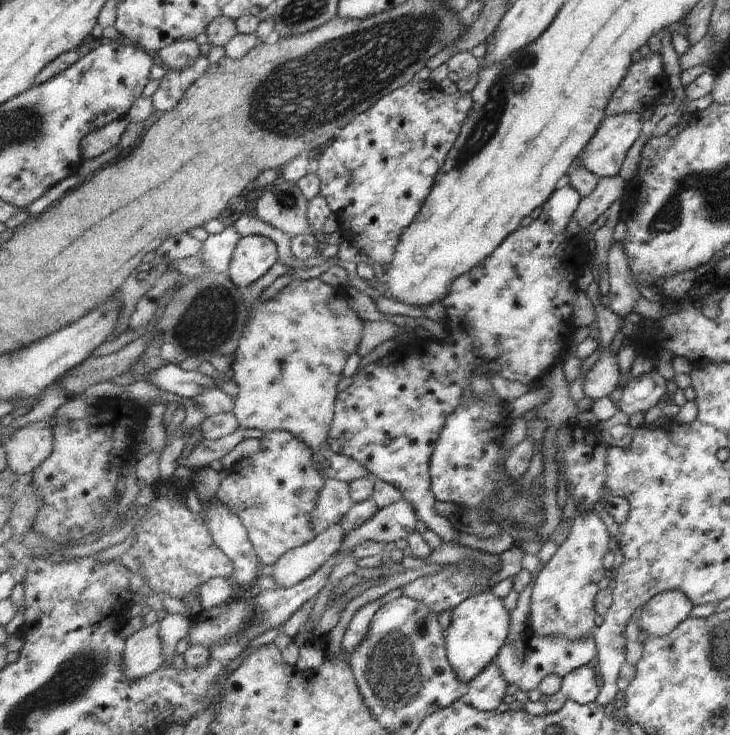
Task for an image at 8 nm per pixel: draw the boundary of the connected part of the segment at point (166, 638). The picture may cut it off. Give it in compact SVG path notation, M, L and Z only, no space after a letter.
M164 613L159 621L159 636L163 640L163 654L165 664L163 668L169 668L173 662L173 656L177 653L177 644L187 637L191 630L191 617L181 614Z

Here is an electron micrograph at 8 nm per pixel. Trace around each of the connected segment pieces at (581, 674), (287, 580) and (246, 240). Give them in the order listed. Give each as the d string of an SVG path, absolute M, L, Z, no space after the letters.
M583 666L562 679L562 688L545 702L545 710L547 713L555 713L567 699L581 705L594 704L599 697L600 686L601 680L597 679L597 672L591 666Z
M343 520L319 535L315 543L291 550L274 565L272 578L280 589L296 586L310 578L340 552L345 536L349 534L341 522Z
M265 236L242 237L233 252L229 278L236 286L248 288L265 277L280 258L277 244Z

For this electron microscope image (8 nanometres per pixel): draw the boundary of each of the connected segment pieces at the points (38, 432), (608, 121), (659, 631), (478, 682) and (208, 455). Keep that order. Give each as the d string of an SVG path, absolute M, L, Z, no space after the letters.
M34 423L8 438L7 448L9 469L17 475L33 473L44 464L54 452L54 433L45 423Z
M635 110L626 114L619 114L618 116L606 116L600 130L597 130L596 137L592 139L592 142L589 142L584 153L581 154L581 157L574 164L589 168L600 179L618 176L621 173L621 168L624 166L625 158L628 157L628 153L639 140L641 131L646 131L641 118L641 111Z
M667 590L655 594L637 614L639 630L643 635L667 636L691 613L693 604L679 590Z
M493 663L468 684L465 700L479 711L493 712L505 702L507 690L509 684L503 672Z
M240 429L226 438L220 440L206 440L203 439L199 445L195 445L191 453L183 458L181 467L191 468L205 468L208 467L213 460L223 460L232 448L239 446L245 440L245 429Z

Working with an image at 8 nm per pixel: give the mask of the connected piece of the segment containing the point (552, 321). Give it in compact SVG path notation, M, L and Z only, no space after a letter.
M563 182L542 207L544 212L539 218L530 226L513 232L495 254L469 274L453 280L449 294L441 301L443 306L447 306L449 316L447 328L450 336L447 340L400 344L399 350L391 356L379 358L359 371L351 385L337 398L327 445L333 452L357 460L374 477L397 486L405 500L409 500L417 518L447 544L458 544L460 532L448 518L435 512L430 466L441 430L444 430L447 418L461 405L463 392L470 389L475 378L485 375L490 378L496 374L508 381L527 384L541 380L553 366L563 363L577 329L573 316L578 292L577 272L571 270L571 264L577 262L569 260L571 256L567 254L569 244L565 244L565 232L581 200L581 194Z

